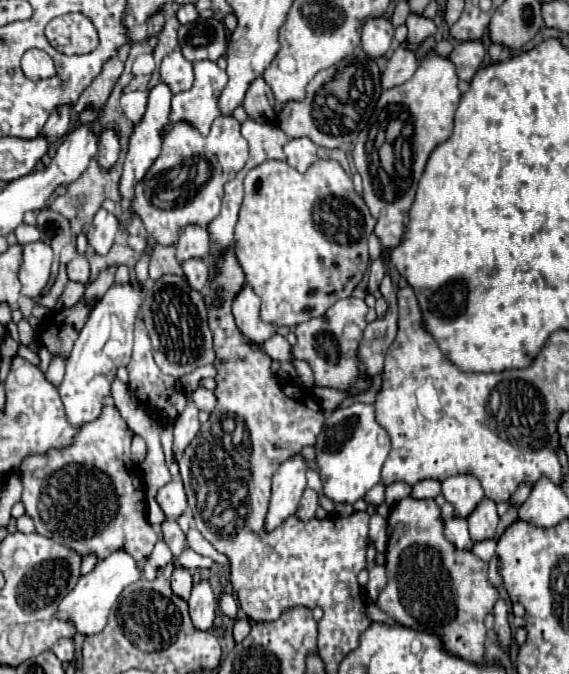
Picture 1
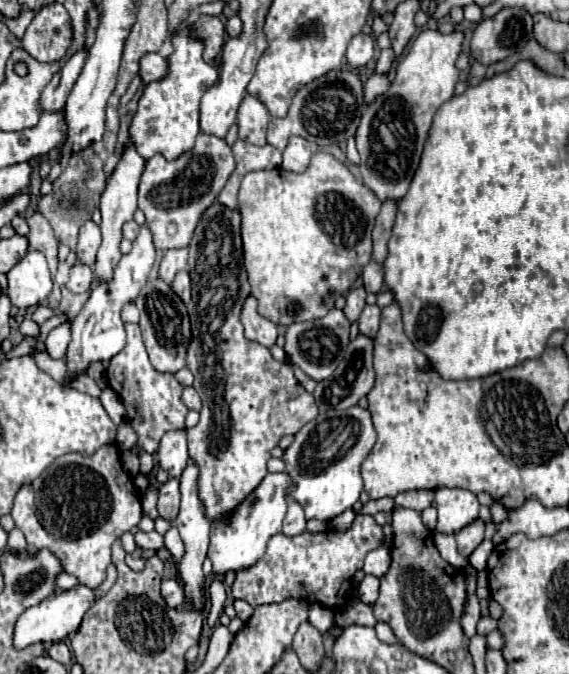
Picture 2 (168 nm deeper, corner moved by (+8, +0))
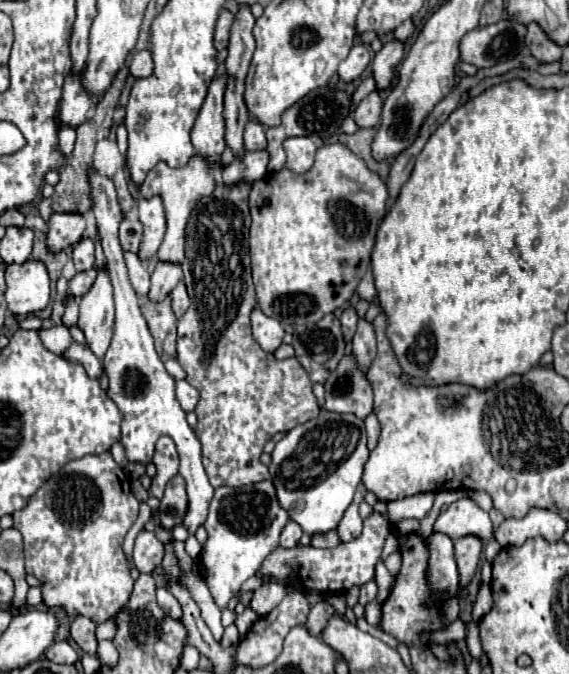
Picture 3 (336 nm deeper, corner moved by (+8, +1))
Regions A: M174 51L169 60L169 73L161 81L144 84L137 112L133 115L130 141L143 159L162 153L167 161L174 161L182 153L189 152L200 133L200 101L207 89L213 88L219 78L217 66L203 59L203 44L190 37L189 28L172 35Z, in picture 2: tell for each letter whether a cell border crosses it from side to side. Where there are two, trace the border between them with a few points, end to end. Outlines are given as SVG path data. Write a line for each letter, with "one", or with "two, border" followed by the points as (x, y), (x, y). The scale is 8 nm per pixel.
A: one

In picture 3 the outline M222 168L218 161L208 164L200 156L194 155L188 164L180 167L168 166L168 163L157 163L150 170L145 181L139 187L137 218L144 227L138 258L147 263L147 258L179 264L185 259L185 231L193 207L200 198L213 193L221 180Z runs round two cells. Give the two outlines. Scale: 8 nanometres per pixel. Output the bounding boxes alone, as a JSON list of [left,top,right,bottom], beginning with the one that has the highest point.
[[139,155,222,265],[137,196,166,263]]

